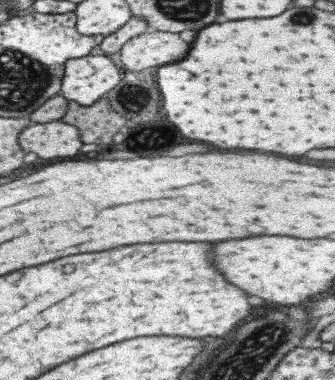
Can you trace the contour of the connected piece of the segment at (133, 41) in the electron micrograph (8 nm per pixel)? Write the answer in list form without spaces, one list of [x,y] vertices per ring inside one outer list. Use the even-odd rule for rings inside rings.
[[[145,30],[121,45],[119,60],[125,70],[139,72],[155,64],[177,62],[187,54],[187,48],[177,33]]]

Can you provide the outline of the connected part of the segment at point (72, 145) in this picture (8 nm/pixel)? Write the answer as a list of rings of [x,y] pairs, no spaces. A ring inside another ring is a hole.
[[[60,120],[47,124],[31,124],[21,130],[19,146],[23,152],[35,152],[39,158],[75,156],[81,148],[77,128],[67,126]]]

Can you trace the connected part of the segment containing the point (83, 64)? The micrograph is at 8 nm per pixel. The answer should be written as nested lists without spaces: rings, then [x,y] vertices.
[[[89,53],[64,62],[59,94],[65,100],[89,106],[115,88],[120,78],[121,71],[107,55]]]

